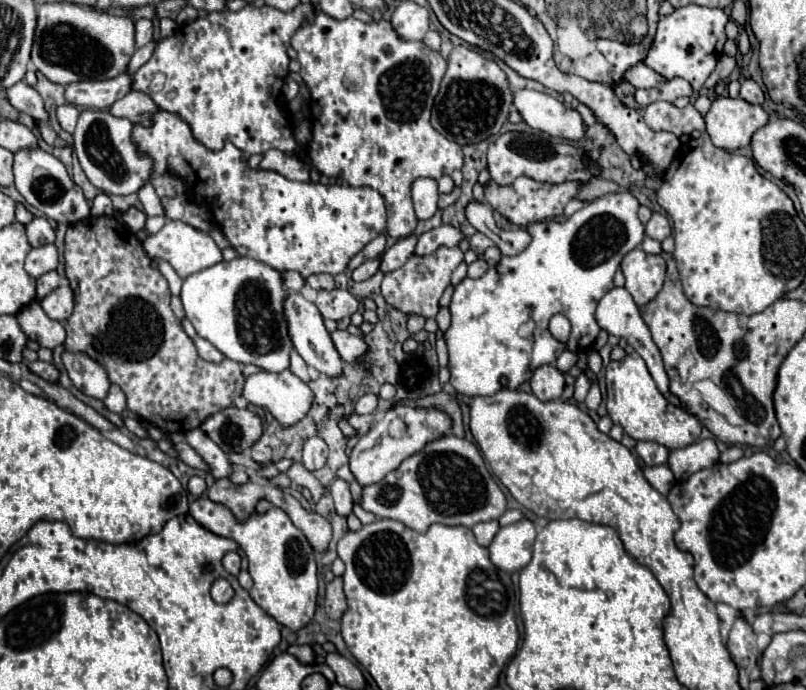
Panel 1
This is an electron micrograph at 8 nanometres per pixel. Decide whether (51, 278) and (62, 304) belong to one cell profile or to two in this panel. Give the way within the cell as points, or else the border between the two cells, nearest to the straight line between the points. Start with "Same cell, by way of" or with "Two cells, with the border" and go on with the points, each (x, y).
Two cells, with the border (40, 300), (43, 300), (47, 295), (49, 295), (49, 293), (51, 293), (51, 291), (54, 291), (60, 285), (62, 279)

